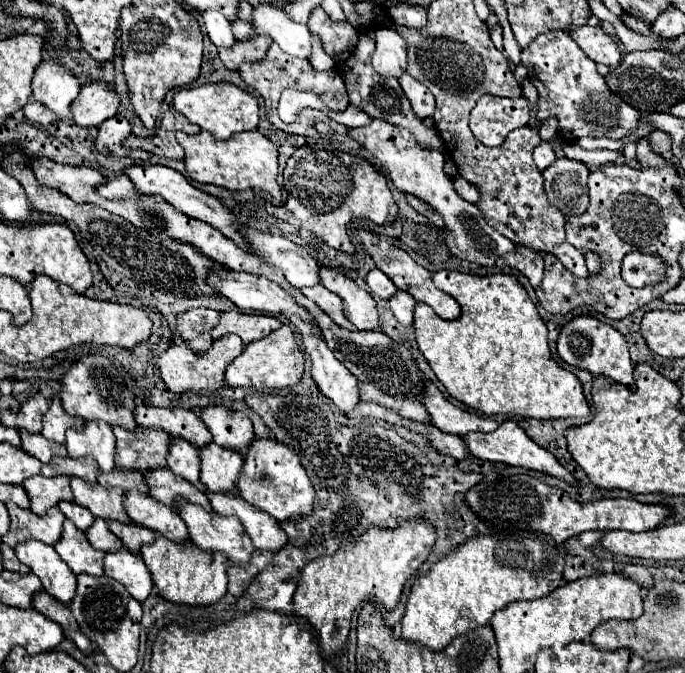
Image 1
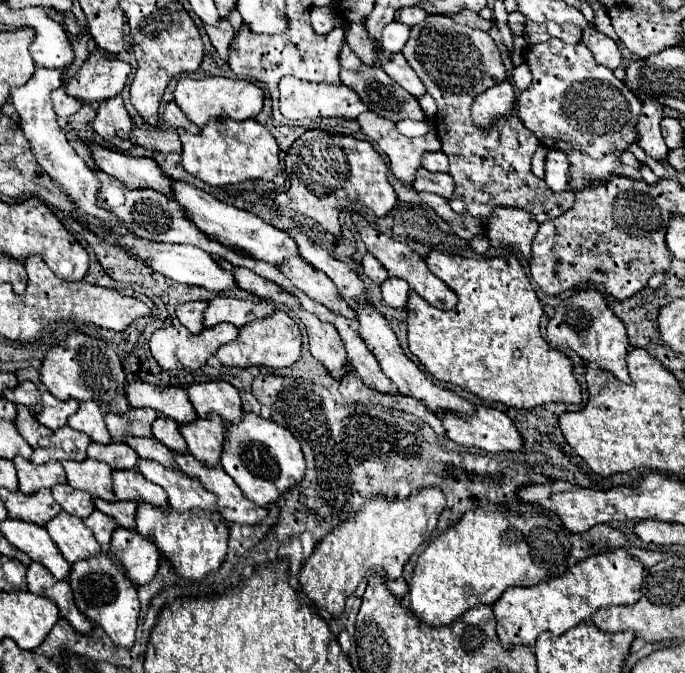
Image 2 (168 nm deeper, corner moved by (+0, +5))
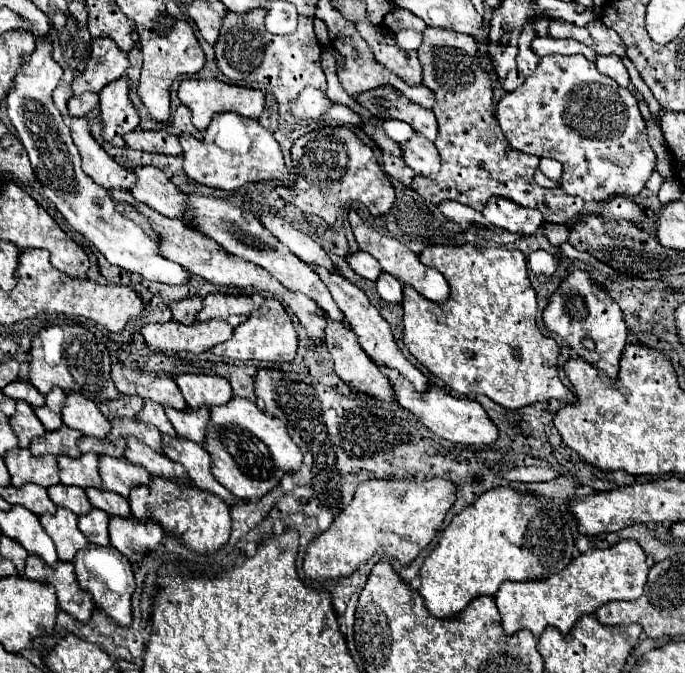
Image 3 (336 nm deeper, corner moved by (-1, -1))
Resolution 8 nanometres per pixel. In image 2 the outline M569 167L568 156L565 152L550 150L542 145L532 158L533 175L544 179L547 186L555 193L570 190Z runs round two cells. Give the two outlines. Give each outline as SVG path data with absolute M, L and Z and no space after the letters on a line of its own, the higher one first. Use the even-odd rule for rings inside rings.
M541 145L532 158L533 175L536 175L540 179L544 179L545 157L547 157L547 152L549 152L549 149L550 148L545 148L545 146Z
M550 150L545 157L544 181L555 193L570 190L569 160L562 150Z

